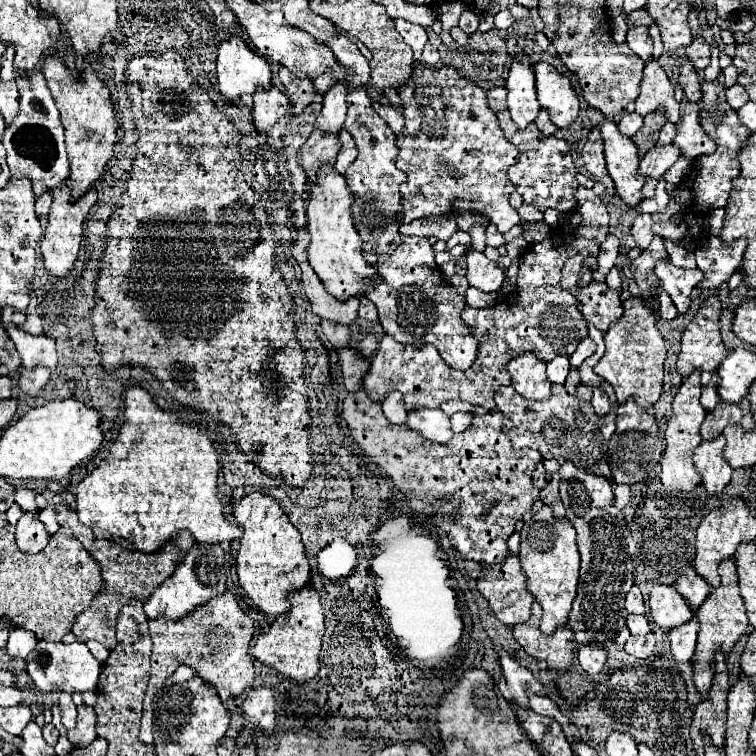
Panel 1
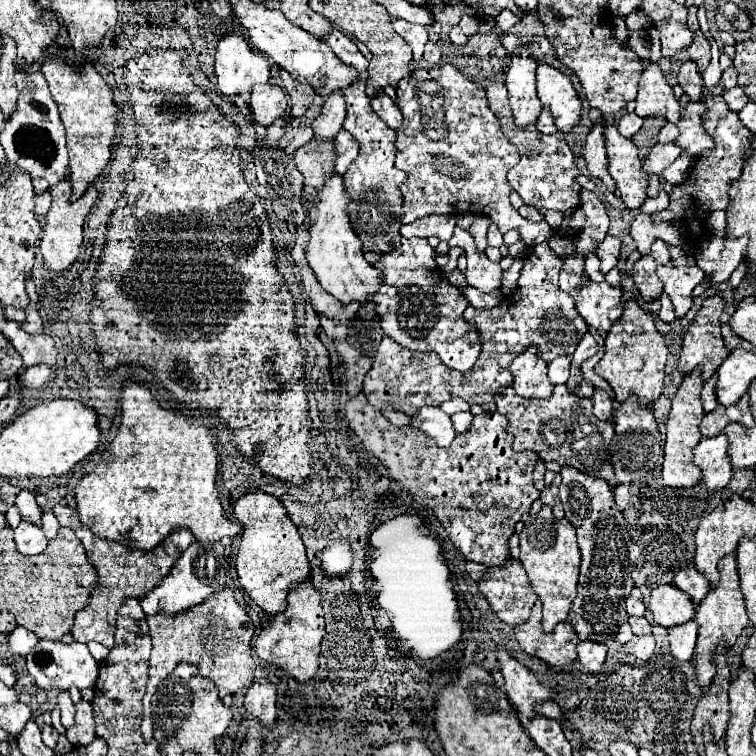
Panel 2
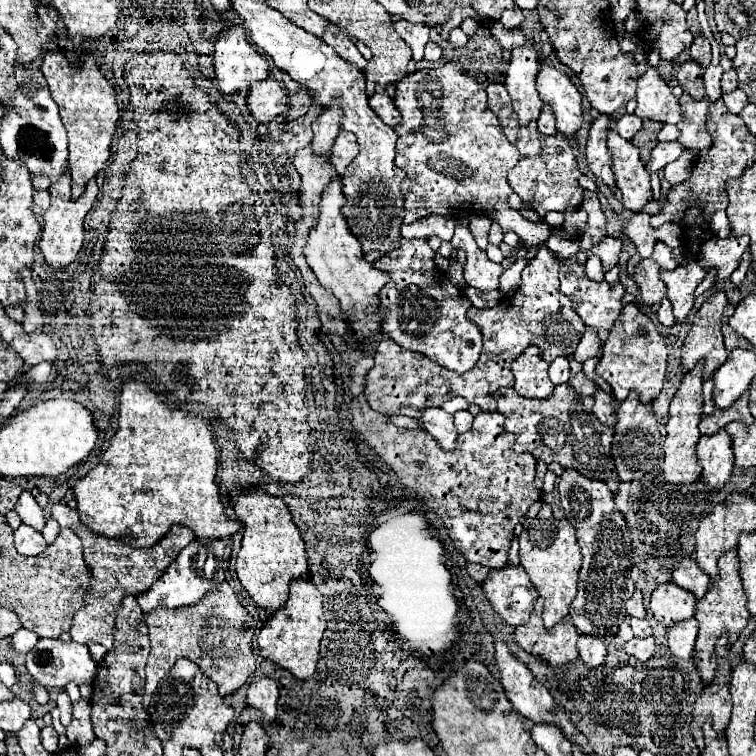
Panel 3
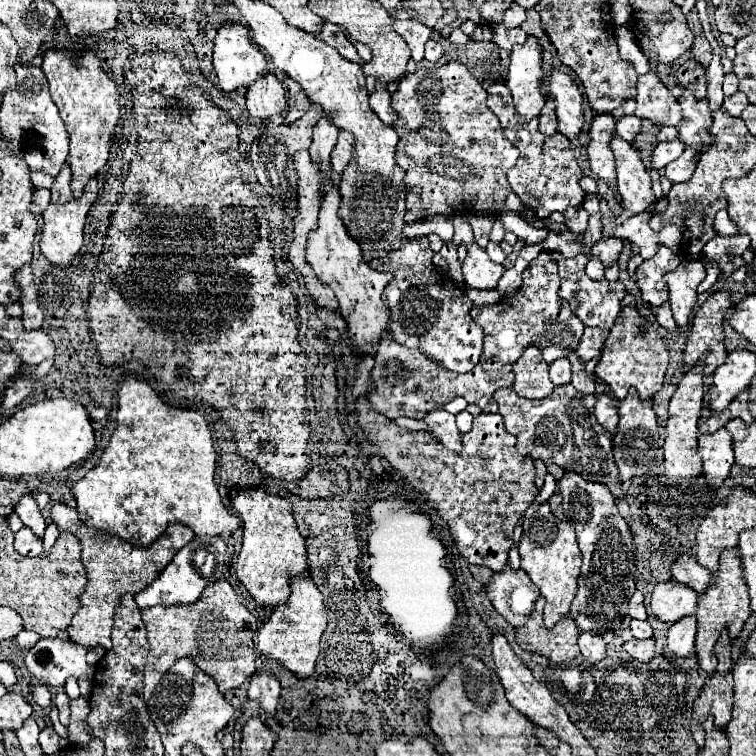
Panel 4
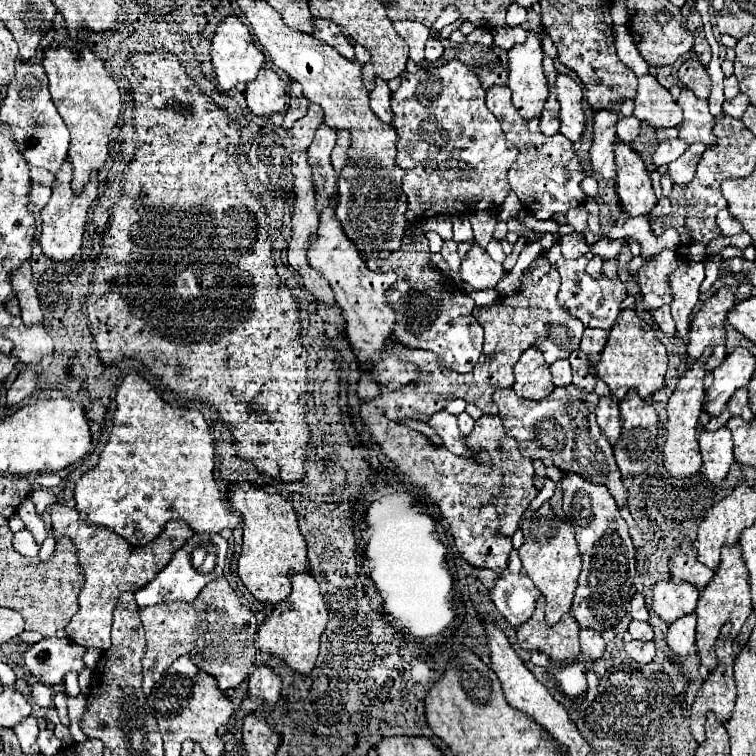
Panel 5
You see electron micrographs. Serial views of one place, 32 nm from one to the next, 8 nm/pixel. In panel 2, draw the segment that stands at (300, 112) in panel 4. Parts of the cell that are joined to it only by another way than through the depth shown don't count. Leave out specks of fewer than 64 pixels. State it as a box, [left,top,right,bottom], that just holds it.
[280,70,316,116]

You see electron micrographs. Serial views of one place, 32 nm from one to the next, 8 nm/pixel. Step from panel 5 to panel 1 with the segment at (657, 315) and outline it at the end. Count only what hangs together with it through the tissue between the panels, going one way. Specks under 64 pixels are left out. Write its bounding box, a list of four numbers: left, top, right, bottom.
[658,290,678,320]

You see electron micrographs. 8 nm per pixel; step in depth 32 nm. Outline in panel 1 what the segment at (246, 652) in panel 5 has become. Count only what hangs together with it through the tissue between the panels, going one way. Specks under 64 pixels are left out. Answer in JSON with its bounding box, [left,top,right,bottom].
[140,592,256,746]

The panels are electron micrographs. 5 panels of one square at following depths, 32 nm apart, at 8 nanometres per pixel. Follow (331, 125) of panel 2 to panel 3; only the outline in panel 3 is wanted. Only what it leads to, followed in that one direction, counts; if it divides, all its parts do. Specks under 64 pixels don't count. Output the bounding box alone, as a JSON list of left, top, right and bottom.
[312,104,340,156]

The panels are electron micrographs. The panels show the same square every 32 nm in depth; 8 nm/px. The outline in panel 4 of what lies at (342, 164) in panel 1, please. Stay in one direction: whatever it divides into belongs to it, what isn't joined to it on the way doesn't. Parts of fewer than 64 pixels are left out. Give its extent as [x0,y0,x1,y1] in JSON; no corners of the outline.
[332,130,354,174]

